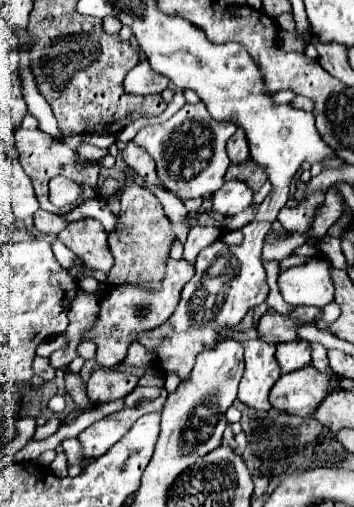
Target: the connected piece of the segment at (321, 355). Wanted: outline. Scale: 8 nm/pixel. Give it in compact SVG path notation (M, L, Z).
M313 343L313 363L315 368L321 373L330 373L331 368L329 367L329 362L327 361L327 349L321 345L321 343Z

